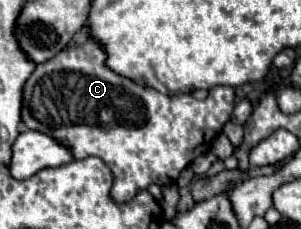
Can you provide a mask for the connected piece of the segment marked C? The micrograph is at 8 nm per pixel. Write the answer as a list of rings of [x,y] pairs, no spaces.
[[[89,37],[85,43],[75,45],[71,49],[63,49],[53,59],[39,63],[25,83],[21,117],[29,129],[47,133],[57,141],[65,143],[73,151],[75,159],[83,159],[89,155],[101,157],[115,175],[111,197],[121,203],[129,201],[137,191],[147,189],[151,183],[175,183],[179,173],[197,155],[209,151],[213,139],[223,131],[225,123],[229,123],[231,119],[235,107],[235,89],[217,85],[209,89],[209,95],[203,101],[197,101],[191,95],[169,97],[115,73],[105,65],[105,61],[105,49],[101,47],[101,43],[97,43],[97,39]]]

